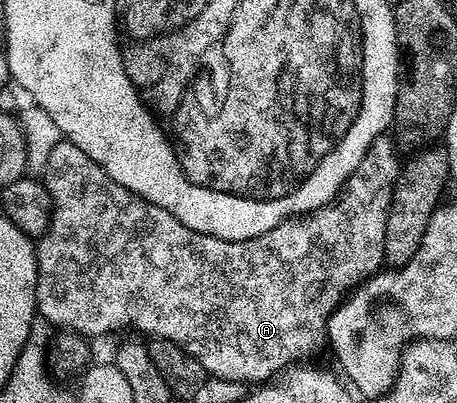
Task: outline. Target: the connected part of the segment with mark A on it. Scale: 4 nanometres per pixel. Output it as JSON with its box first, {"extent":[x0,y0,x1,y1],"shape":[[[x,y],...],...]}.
{"extent":[35,139,401,383],"shape":[[[60,139],[57,143],[57,147],[53,147],[53,151],[46,159],[45,164],[42,166],[43,174],[41,174],[41,180],[49,195],[51,196],[51,221],[48,223],[47,232],[40,238],[38,238],[35,247],[35,258],[37,259],[37,287],[35,288],[35,303],[37,306],[37,313],[43,321],[47,322],[51,327],[58,327],[63,331],[70,331],[72,333],[78,333],[88,339],[94,339],[99,337],[102,333],[115,333],[122,325],[132,325],[135,329],[140,329],[143,334],[151,339],[158,339],[161,341],[172,341],[177,343],[177,347],[184,349],[189,355],[193,355],[193,359],[197,359],[197,363],[203,365],[203,369],[212,378],[219,378],[227,381],[240,381],[246,383],[266,383],[276,375],[284,372],[288,367],[294,366],[295,361],[298,357],[307,357],[310,353],[315,353],[319,348],[326,346],[327,342],[327,321],[331,318],[332,311],[339,305],[339,302],[346,298],[347,294],[357,285],[362,285],[367,278],[374,275],[374,273],[380,272],[384,268],[385,262],[383,259],[383,252],[385,251],[385,219],[387,218],[387,212],[389,211],[389,203],[391,202],[391,196],[393,195],[393,187],[395,181],[399,177],[399,170],[401,168],[401,157],[398,157],[397,146],[394,140],[391,139],[380,139],[374,141],[369,147],[369,151],[365,155],[365,159],[361,159],[361,163],[357,163],[357,167],[353,171],[353,175],[349,175],[349,179],[344,183],[343,188],[340,189],[338,198],[331,202],[329,205],[323,205],[319,209],[315,209],[311,213],[300,213],[297,217],[289,217],[287,220],[280,223],[277,227],[273,227],[269,231],[265,231],[261,235],[257,235],[253,239],[245,239],[244,241],[226,241],[225,239],[217,239],[213,235],[205,235],[204,233],[192,233],[189,227],[185,227],[180,221],[178,221],[173,215],[169,215],[169,211],[165,211],[161,207],[157,207],[153,203],[149,203],[145,199],[141,199],[133,191],[129,191],[125,187],[121,187],[121,183],[117,183],[108,173],[104,171],[102,167],[96,163],[93,159],[89,159],[89,155],[85,155],[85,151],[81,151],[81,147],[77,147],[72,141],[66,139]]]}

